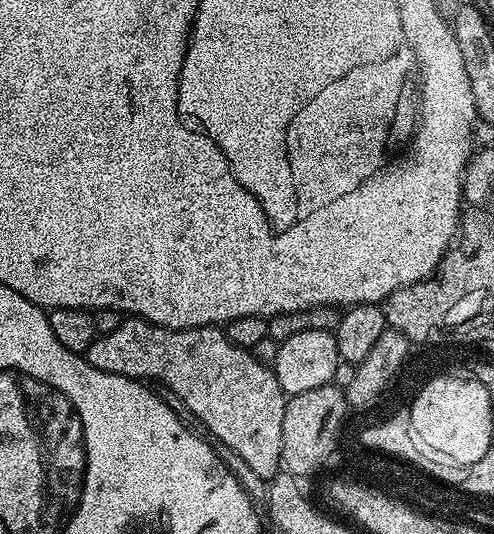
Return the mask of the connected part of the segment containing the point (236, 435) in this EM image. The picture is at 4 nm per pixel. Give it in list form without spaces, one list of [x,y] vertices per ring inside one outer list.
[[[128,316],[121,321],[114,332],[97,336],[86,352],[87,360],[102,372],[114,372],[118,376],[149,380],[160,383],[178,393],[190,408],[199,425],[204,425],[211,437],[219,444],[226,445],[242,456],[258,476],[265,480],[276,477],[281,469],[280,449],[282,448],[282,420],[286,395],[278,384],[276,371],[272,366],[263,366],[252,355],[228,339],[220,326],[199,326],[189,330],[171,330],[156,326],[139,316]]]

